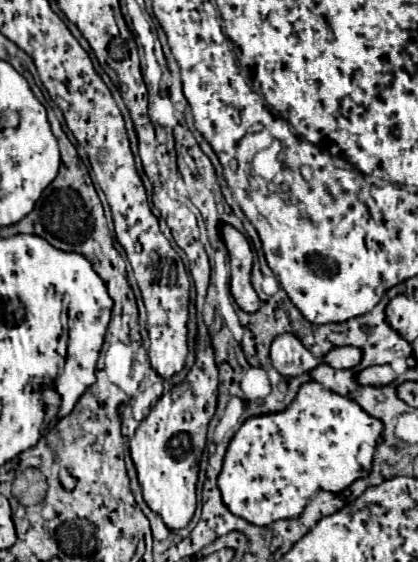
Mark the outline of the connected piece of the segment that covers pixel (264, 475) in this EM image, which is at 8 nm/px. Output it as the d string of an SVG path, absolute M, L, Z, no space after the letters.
M314 381L304 383L296 399L290 403L286 411L252 417L232 437L224 457L222 473L218 477L222 501L234 515L254 525L268 525L278 519L298 517L298 513L302 511L302 505L306 503L308 497L314 495L314 491L326 489L326 491L340 493L352 481L366 475L366 471L356 461L356 451L364 441L370 441L370 445L376 445L380 439L380 433L382 433L382 423L370 417L368 413L364 413L356 401L336 395Z

